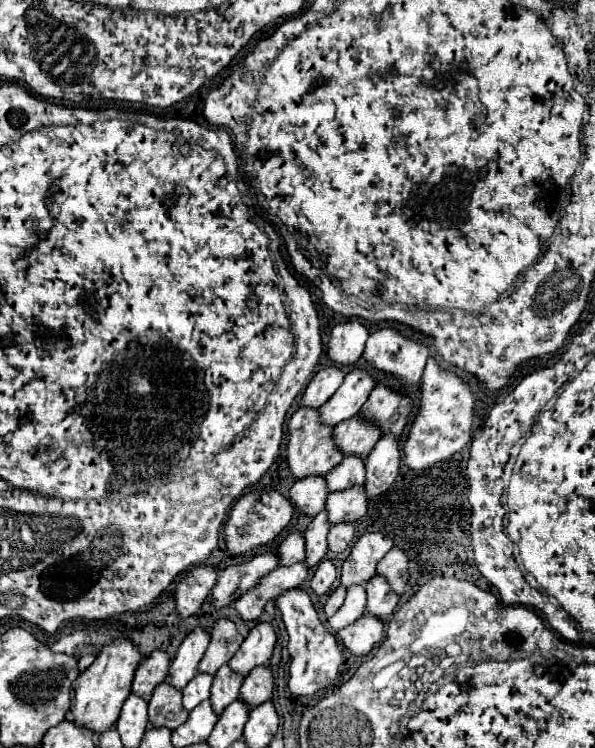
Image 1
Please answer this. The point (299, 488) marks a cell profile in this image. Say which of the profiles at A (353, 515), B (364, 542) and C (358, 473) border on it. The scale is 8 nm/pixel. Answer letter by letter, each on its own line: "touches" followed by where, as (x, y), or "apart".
A: touches (325, 501)
B: apart
C: touches (326, 484)

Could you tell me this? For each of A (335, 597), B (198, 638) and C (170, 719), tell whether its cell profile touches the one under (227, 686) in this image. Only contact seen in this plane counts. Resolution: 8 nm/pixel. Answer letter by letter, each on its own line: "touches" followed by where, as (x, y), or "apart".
A: apart
B: apart
C: apart

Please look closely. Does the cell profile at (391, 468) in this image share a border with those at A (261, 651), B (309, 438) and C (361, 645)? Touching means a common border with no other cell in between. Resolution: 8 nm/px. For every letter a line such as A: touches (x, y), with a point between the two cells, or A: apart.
A: apart
B: apart
C: apart

